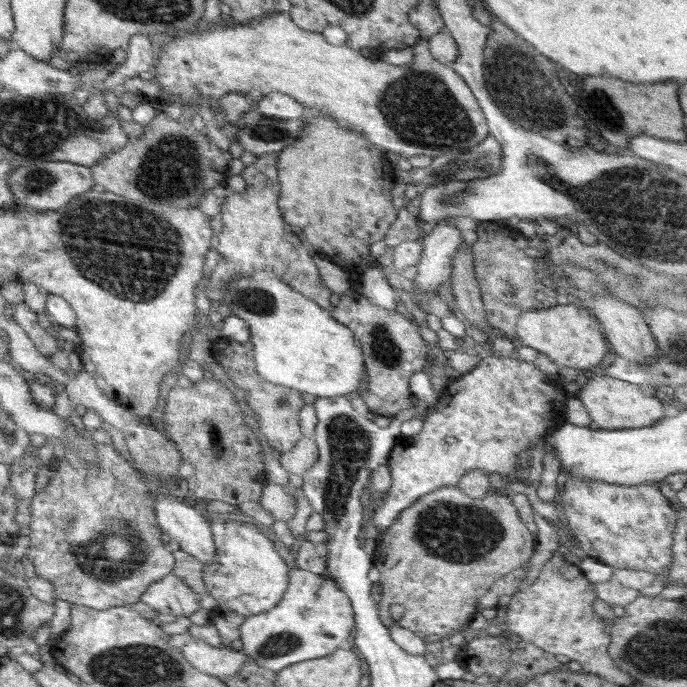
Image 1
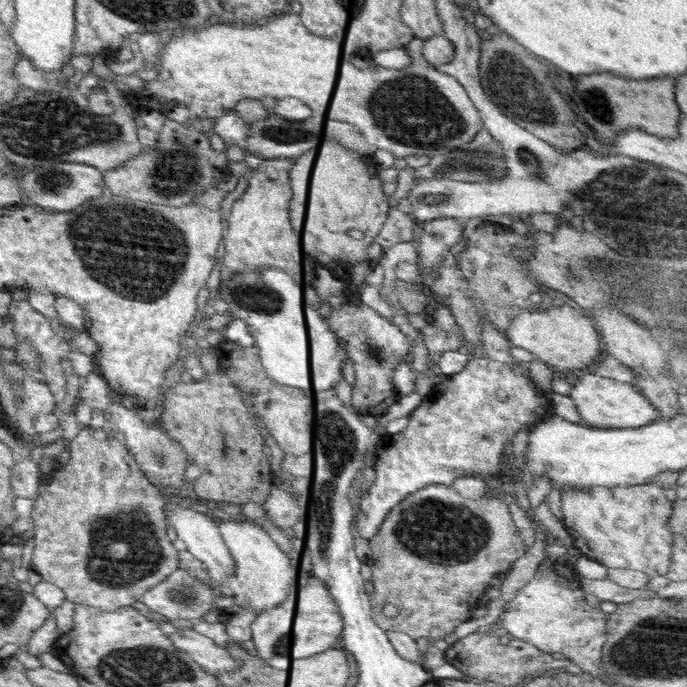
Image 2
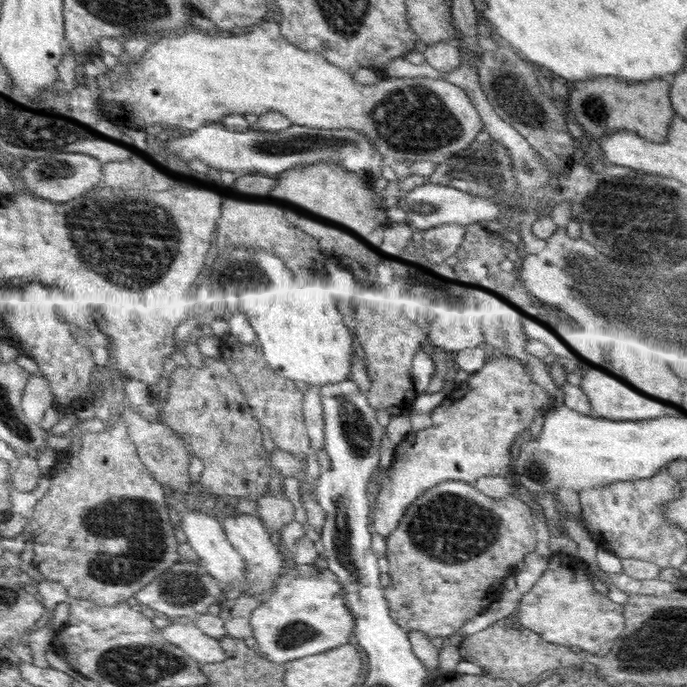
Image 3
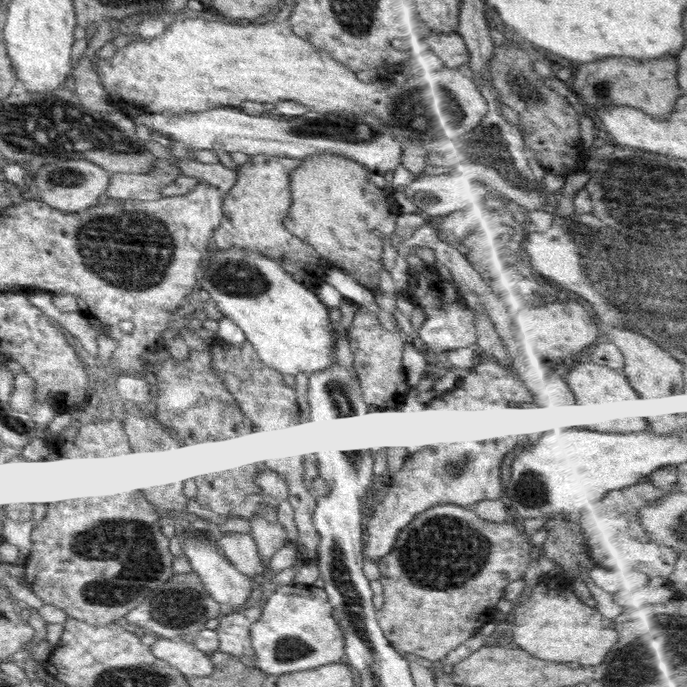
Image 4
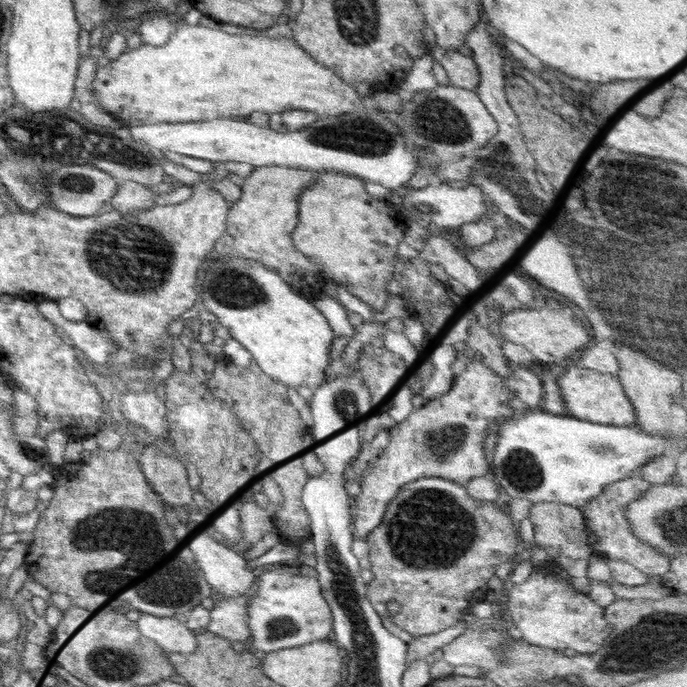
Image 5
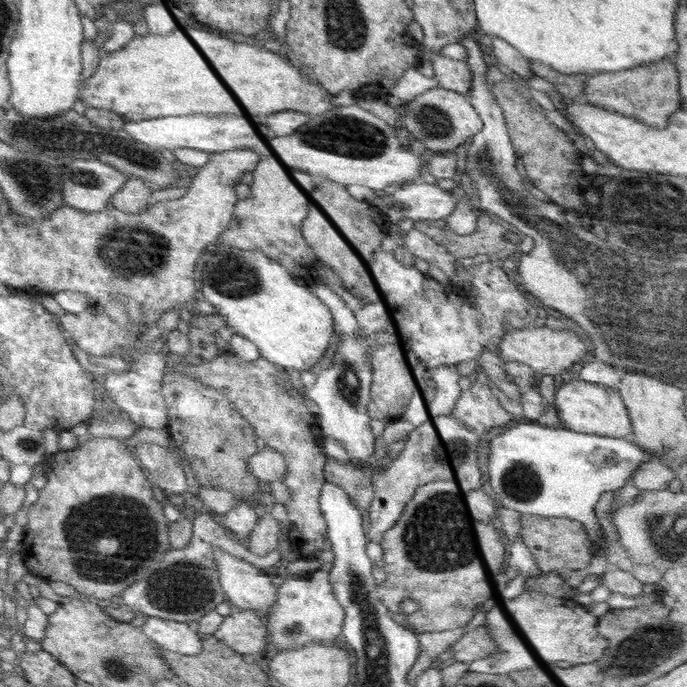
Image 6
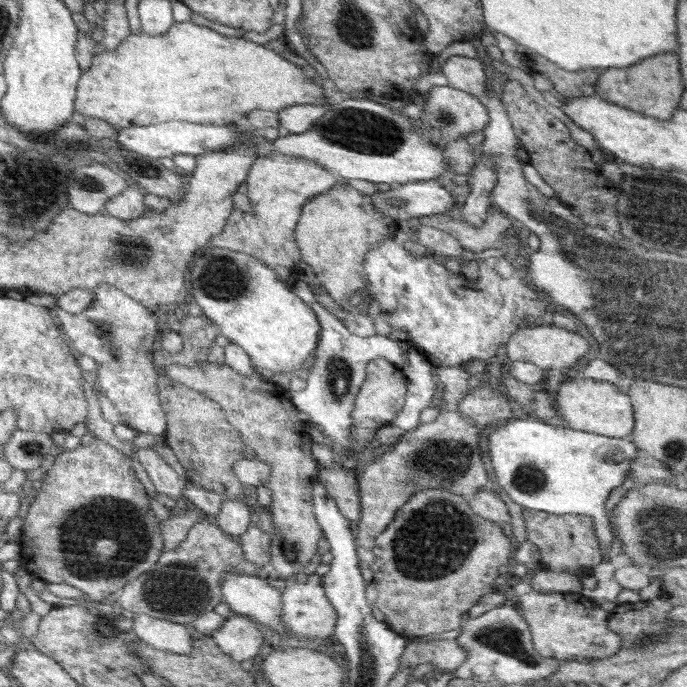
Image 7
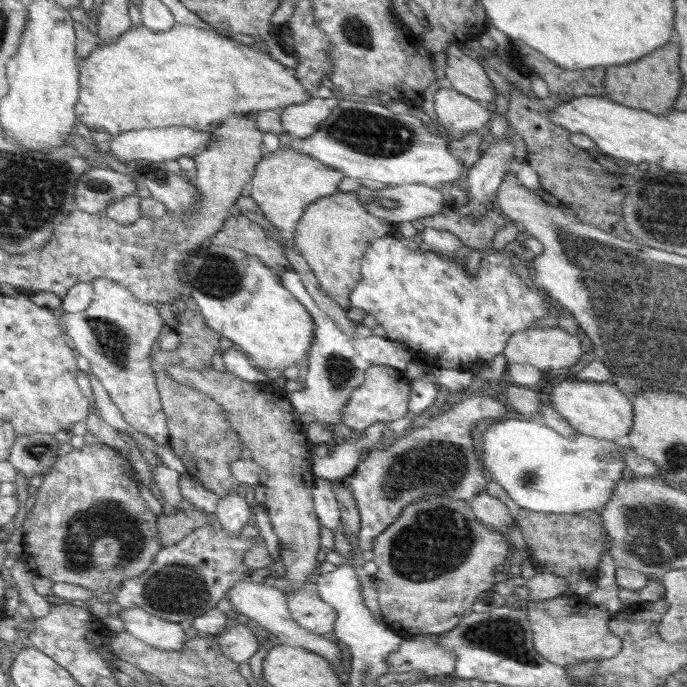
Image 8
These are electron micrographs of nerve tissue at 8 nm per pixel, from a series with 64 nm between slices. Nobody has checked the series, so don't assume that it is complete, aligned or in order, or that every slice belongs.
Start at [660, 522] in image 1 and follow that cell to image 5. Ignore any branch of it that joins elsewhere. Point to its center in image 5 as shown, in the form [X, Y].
[609, 533]

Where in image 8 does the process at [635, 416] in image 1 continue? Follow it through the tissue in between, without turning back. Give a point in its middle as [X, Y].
[597, 409]

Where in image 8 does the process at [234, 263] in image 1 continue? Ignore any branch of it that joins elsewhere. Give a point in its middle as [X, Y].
[283, 185]

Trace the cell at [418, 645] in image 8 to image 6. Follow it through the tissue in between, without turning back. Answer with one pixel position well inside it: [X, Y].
[476, 645]

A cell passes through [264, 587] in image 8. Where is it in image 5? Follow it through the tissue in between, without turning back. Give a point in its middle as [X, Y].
[225, 569]

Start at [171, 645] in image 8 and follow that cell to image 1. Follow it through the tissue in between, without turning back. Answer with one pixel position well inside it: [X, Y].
[219, 662]

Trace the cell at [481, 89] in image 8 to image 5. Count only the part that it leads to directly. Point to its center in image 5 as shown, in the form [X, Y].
[461, 70]

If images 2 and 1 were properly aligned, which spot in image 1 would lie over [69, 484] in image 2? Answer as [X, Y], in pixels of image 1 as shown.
[64, 483]

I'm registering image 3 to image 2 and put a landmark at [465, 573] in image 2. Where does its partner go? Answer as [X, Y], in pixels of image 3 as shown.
[481, 567]

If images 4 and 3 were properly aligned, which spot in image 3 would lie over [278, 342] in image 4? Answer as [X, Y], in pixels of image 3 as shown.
[287, 346]

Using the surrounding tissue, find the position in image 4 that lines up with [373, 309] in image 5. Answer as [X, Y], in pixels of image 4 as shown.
[365, 293]

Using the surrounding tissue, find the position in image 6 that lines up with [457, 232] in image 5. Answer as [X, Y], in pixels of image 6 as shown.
[436, 226]

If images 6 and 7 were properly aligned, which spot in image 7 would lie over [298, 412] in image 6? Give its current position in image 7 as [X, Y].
[287, 418]

